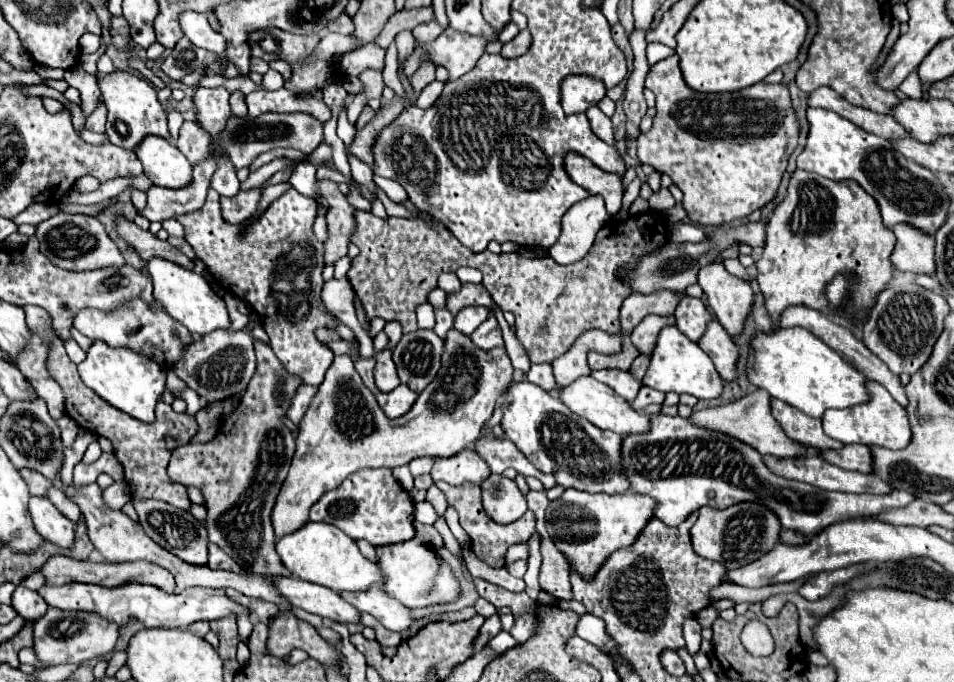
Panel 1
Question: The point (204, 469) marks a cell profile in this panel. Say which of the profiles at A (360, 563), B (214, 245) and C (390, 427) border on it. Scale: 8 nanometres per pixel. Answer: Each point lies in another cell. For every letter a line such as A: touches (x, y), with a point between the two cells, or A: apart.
A: touches (281, 559)
B: touches (282, 364)
C: touches (281, 488)

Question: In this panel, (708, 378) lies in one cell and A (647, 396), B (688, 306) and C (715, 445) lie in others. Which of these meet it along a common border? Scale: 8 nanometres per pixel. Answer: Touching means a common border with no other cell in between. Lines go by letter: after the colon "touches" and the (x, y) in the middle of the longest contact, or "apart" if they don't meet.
A: touches (655, 389)
B: touches (685, 334)
C: apart

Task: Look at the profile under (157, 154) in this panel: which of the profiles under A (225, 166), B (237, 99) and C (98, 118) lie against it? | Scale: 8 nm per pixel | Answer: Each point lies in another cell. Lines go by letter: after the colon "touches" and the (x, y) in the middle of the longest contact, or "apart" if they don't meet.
A: apart
B: apart
C: apart

